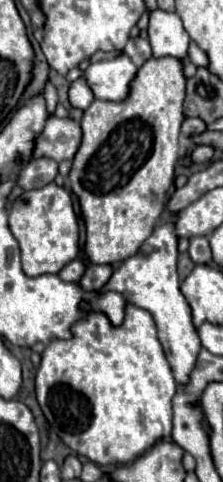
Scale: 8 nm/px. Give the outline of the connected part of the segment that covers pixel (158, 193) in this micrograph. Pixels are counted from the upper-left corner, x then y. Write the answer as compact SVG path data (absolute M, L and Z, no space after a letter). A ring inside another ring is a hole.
M151 57L131 83L127 101L99 101L95 99L89 109L83 111L81 127L83 141L73 159L69 173L71 189L79 197L79 205L85 219L85 253L91 263L115 263L125 261L139 253L143 241L153 233L157 219L167 203L167 189L175 179L175 165L179 161L179 131L183 123L183 99L185 99L185 75L183 63L173 57Z

